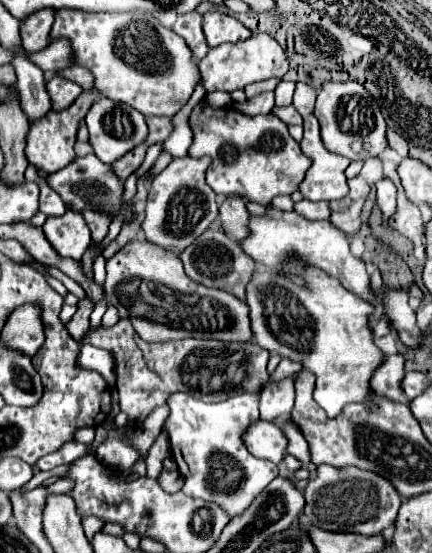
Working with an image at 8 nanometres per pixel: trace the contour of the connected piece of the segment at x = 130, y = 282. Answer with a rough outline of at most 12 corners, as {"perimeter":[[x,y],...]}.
{"perimeter":[[146,240],[106,262],[106,298],[146,342],[252,342],[248,304]]}

